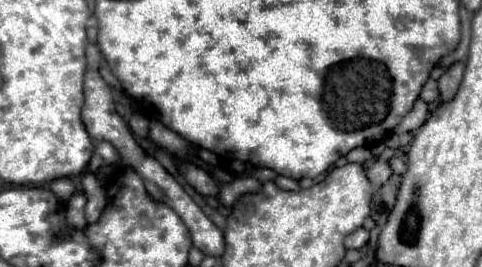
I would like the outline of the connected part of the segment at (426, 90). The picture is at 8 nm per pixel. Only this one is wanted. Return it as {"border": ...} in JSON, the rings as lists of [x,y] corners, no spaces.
{"border":[[[427,79],[421,93],[419,93],[419,99],[423,99],[425,103],[433,103],[439,99],[439,89],[437,89],[437,81],[433,79]]]}

